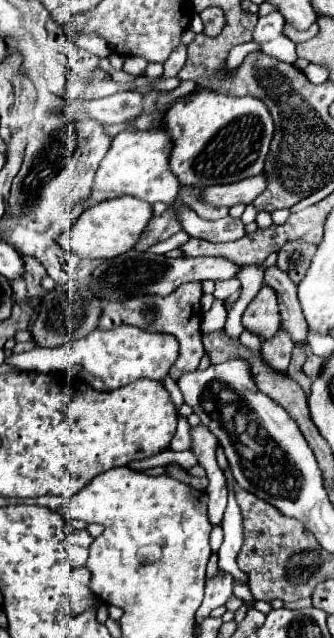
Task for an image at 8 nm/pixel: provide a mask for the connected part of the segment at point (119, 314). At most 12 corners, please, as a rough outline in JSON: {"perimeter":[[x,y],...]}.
{"perimeter":[[201,283],[107,303],[101,329],[169,333],[179,357],[169,375],[197,369]]}

